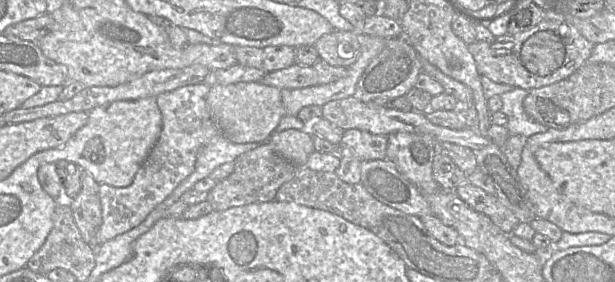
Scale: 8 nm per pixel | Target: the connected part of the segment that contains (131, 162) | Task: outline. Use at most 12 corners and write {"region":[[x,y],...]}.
{"region":[[156,98],[89,113],[62,147],[98,184],[130,186],[162,131]]}

